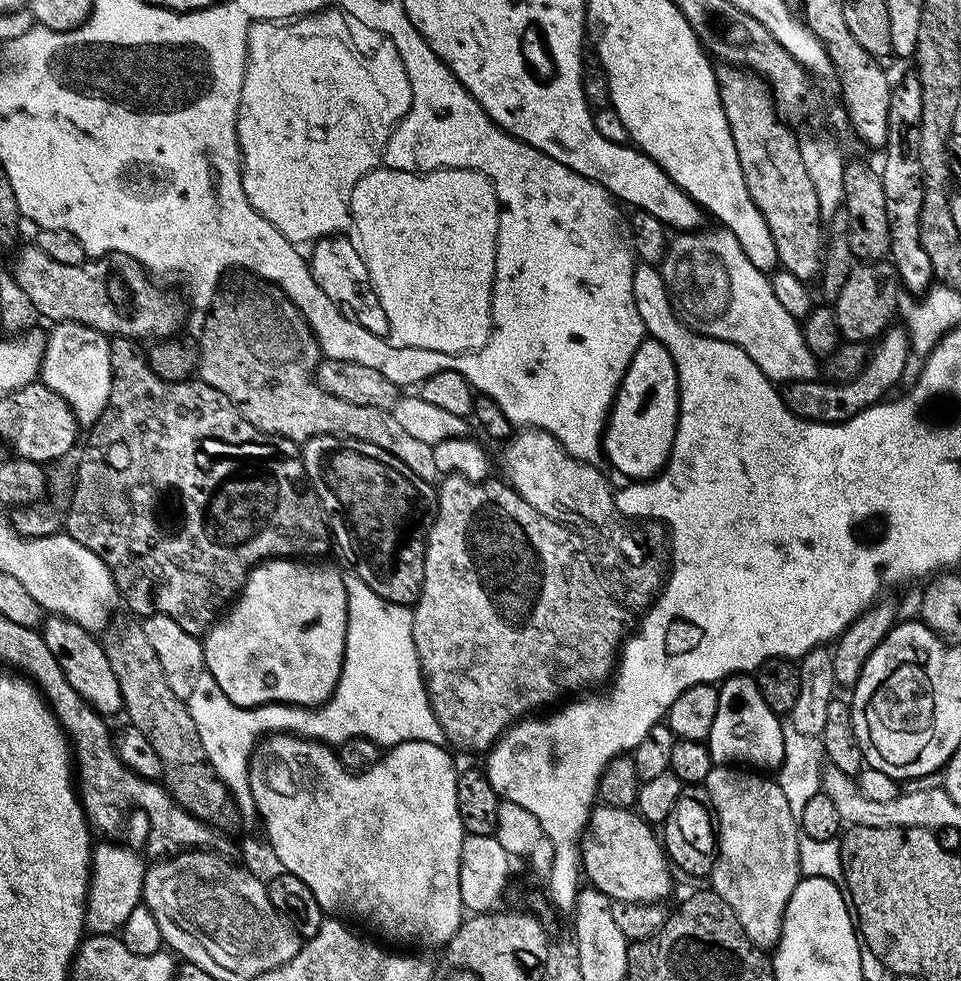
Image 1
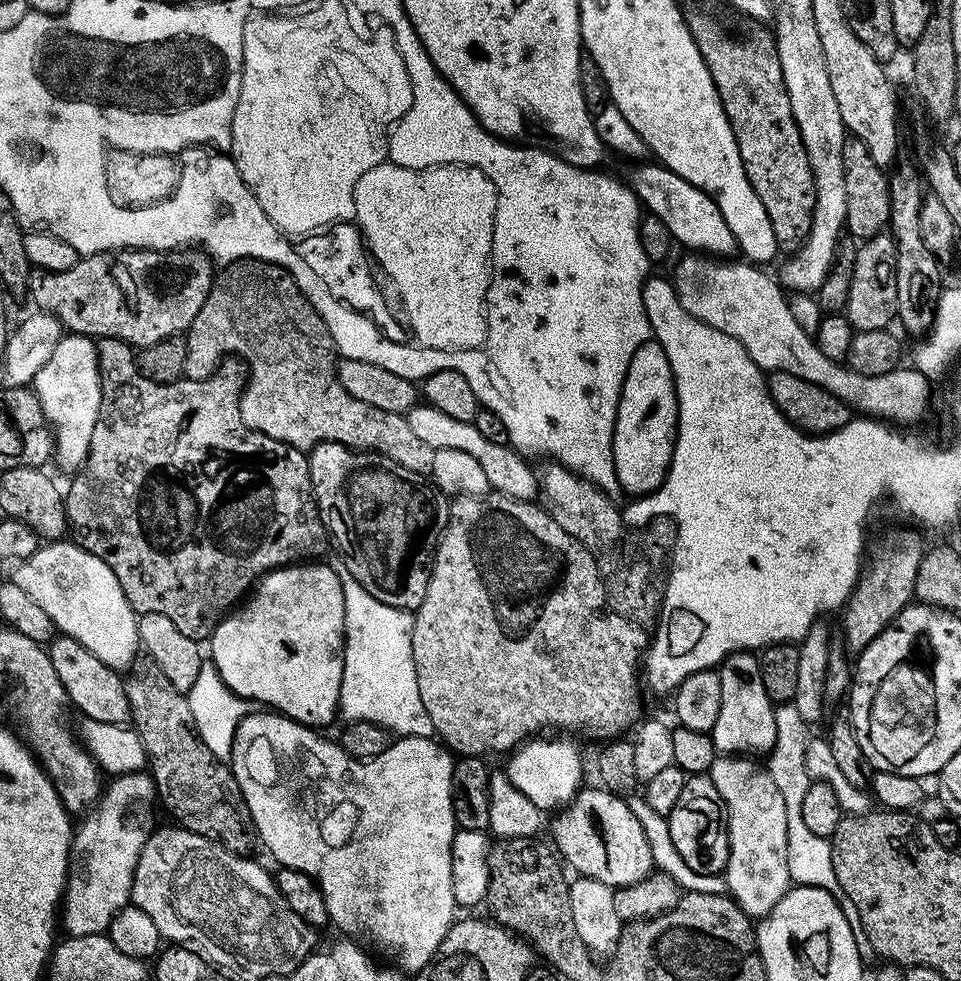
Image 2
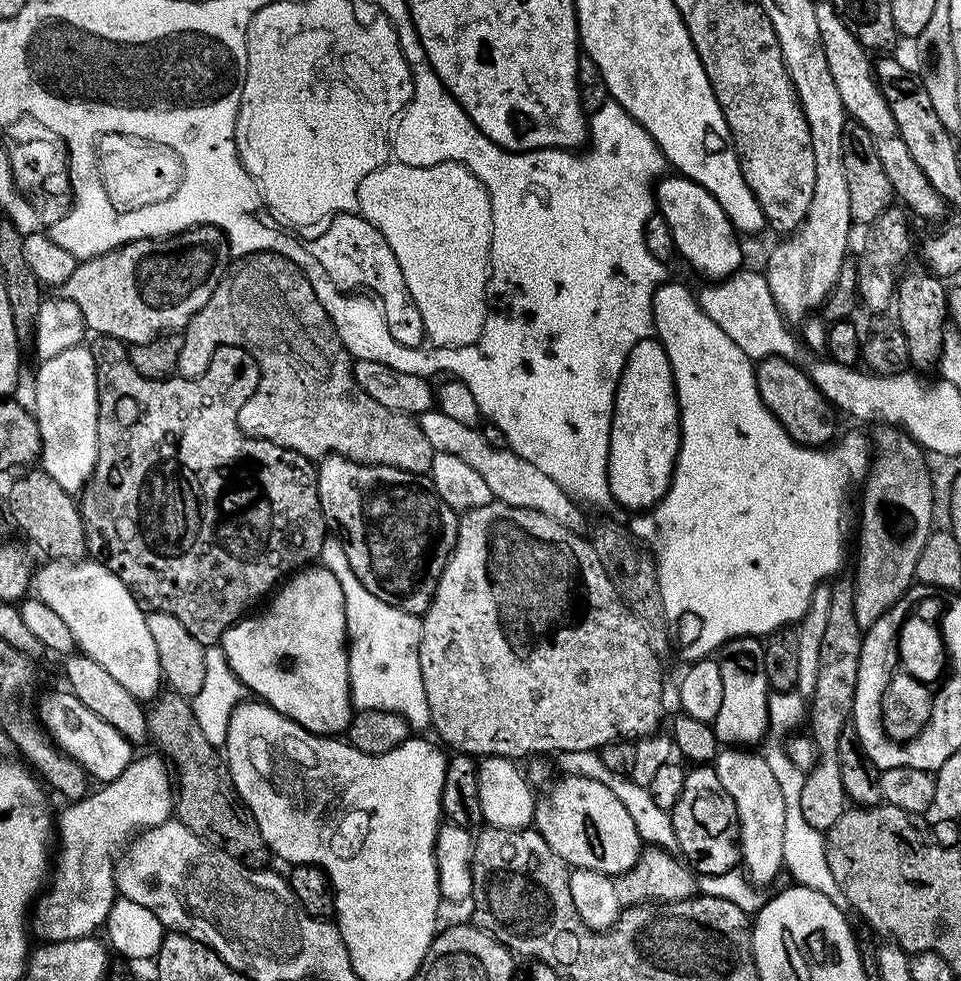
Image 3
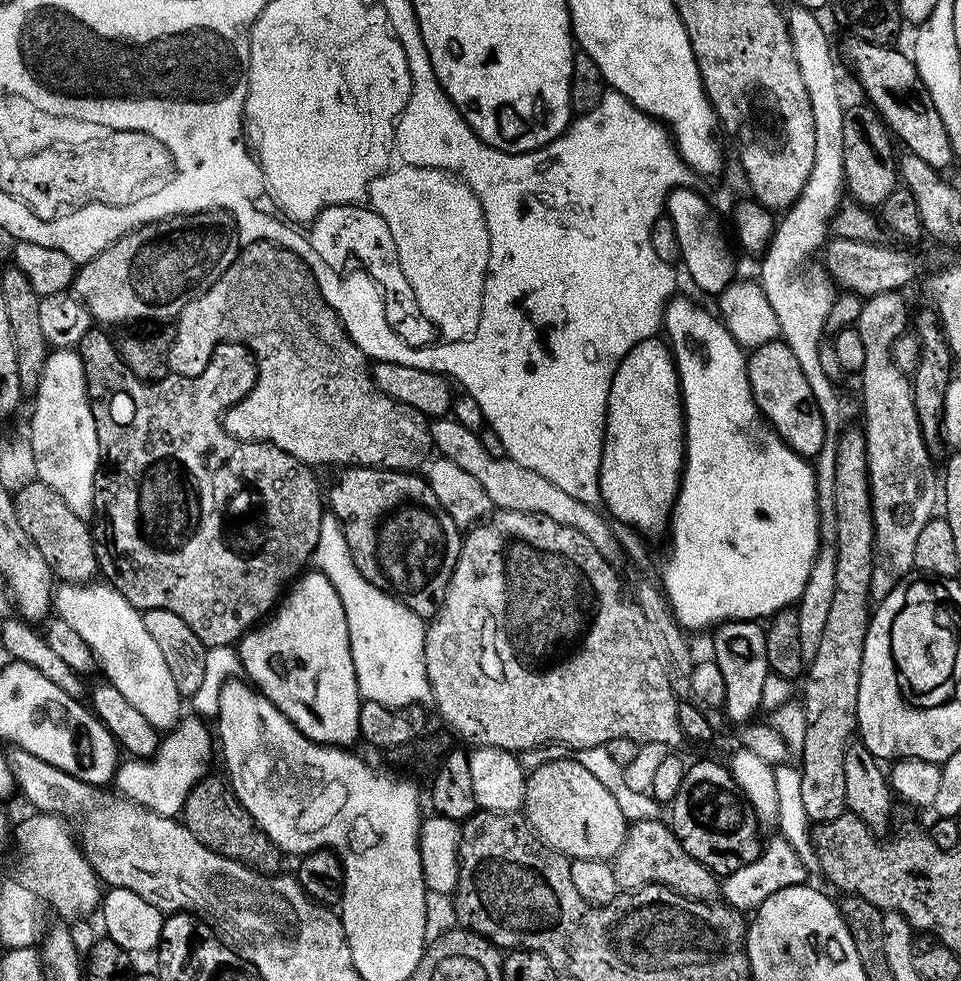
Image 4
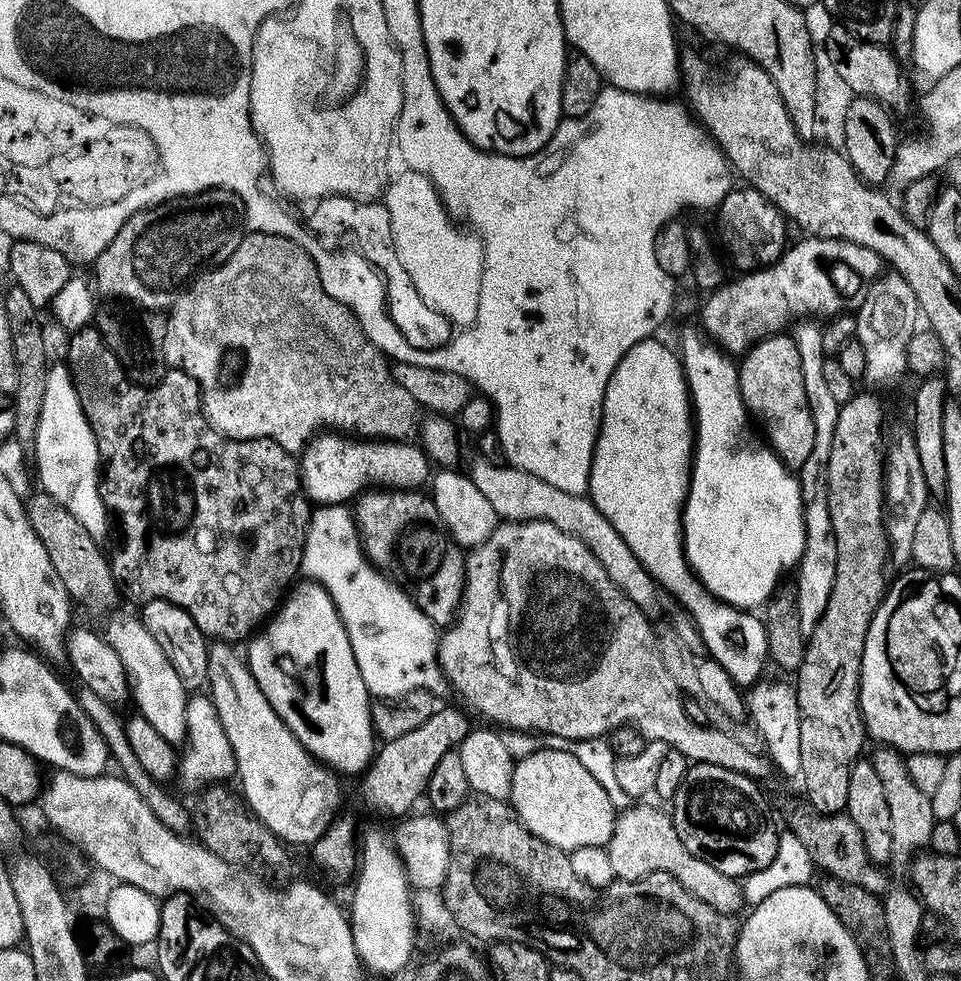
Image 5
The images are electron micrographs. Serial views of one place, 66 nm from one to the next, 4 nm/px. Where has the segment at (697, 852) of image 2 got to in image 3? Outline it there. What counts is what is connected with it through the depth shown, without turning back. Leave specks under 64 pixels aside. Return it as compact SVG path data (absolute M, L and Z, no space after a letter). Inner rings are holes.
M696 766L688 772L686 783L682 785L682 795L672 808L672 821L679 855L690 865L693 873L699 875L720 875L735 869L740 858L740 815L734 806L734 798L726 794L726 786L718 779L715 767Z

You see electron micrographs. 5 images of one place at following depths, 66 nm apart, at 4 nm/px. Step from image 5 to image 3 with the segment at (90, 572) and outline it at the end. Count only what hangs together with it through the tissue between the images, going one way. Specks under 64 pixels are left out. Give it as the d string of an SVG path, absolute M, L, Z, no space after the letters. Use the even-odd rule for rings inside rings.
M34 468L24 476L19 475L12 486L12 491L5 497L4 504L13 522L24 532L25 536L37 546L37 548L51 560L80 560L85 557L85 528L81 520L81 514L77 501L71 493L62 490L62 486L50 478L43 469Z

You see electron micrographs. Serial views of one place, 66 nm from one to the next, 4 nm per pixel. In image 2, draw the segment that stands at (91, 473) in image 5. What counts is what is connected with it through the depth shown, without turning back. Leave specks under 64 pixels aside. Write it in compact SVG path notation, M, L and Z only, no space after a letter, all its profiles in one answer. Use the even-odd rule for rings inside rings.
M64 334L46 364L34 379L34 391L40 399L44 417L54 433L54 460L64 468L79 469L88 459L94 422L100 413L100 367L96 340L91 336Z

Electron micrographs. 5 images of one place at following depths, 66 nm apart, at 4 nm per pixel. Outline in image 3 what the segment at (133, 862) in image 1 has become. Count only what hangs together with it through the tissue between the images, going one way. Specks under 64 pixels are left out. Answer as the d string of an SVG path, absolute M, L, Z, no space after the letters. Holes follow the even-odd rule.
M151 754L152 756L144 756L141 758L133 758L130 762L130 766L126 766L126 770L122 770L122 774L118 774L118 778L101 783L100 788L96 793L93 791L91 794L85 795L83 800L77 800L67 805L68 809L65 810L61 816L58 816L58 844L60 840L60 857L55 857L54 860L54 876L56 872L56 881L47 885L46 891L35 901L34 911L30 916L30 928L33 933L36 932L41 937L39 938L44 942L59 942L62 940L73 940L74 938L82 938L83 936L96 936L97 933L107 925L108 915L110 914L110 906L118 899L118 893L116 891L116 869L114 867L114 861L117 859L118 853L133 839L135 830L143 830L146 828L153 828L159 824L164 824L174 816L174 780L170 775L170 768L167 763L159 755Z

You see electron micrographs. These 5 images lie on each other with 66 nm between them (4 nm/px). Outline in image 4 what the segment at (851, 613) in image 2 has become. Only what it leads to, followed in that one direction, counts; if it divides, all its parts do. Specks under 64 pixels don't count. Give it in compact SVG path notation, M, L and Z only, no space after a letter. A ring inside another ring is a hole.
M879 292L876 296L867 297L861 306L861 316L856 320L855 327L858 334L862 334L862 343L866 345L866 362L864 363L864 371L862 379L864 379L864 425L862 431L864 433L864 441L866 442L866 452L868 454L868 493L870 494L870 502L872 503L872 569L870 570L870 597L873 601L879 602L886 598L886 594L890 594L890 590L894 590L894 586L898 586L898 582L902 582L914 569L914 549L918 543L918 537L922 529L926 526L926 522L930 522L934 518L935 510L938 508L938 468L932 465L933 453L930 451L928 444L922 438L922 430L918 426L918 414L914 410L914 398L912 397L912 381L907 375L901 374L898 366L892 360L892 343L905 335L910 328L910 312L908 316L908 304L903 300L900 292Z

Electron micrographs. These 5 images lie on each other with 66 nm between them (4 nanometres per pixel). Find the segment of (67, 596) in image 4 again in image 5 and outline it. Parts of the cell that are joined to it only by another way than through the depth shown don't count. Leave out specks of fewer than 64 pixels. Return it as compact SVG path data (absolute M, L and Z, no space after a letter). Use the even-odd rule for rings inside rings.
M135 615L114 617L108 624L106 639L128 671L130 696L133 701L136 699L135 711L144 716L146 722L166 738L166 742L174 746L183 745L188 735L186 706L190 692L182 686L182 678L178 678L174 666L170 666L170 658L162 654L162 646L154 642L146 626Z

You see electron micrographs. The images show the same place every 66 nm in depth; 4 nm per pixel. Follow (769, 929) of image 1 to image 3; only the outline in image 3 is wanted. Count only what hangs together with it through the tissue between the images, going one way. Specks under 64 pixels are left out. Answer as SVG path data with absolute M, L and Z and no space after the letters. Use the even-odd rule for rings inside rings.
M724 746L716 753L714 767L718 774L718 779L722 781L722 786L726 786L726 794L730 794L730 798L734 798L734 806L740 815L740 858L742 861L743 871L753 885L761 886L760 884L768 884L776 875L781 874L784 868L784 855L782 854L782 834L786 834L786 802L782 802L782 789L778 787L778 781L774 778L774 773L770 771L770 766L766 766L763 755L757 754L756 756L752 750L745 750L740 746Z

